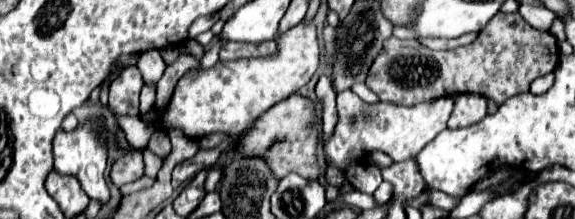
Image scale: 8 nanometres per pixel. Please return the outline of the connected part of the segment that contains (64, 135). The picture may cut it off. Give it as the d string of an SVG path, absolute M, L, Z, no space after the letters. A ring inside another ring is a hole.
M85 119L79 123L73 131L57 129L55 139L53 139L53 157L55 157L55 169L63 175L75 175L81 181L81 187L91 199L99 199L105 203L109 199L109 189L103 179L105 165L107 165L107 141L109 141L109 131L105 127L105 119Z

